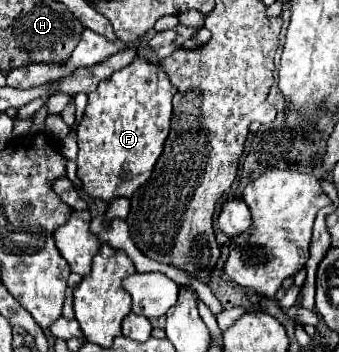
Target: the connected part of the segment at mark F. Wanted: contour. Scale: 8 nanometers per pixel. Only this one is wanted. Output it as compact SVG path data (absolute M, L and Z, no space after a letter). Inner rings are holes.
M135 57L133 63L115 71L109 79L101 81L95 91L89 93L89 103L85 107L85 115L81 125L77 127L77 177L83 183L83 189L89 197L101 201L113 201L115 197L131 197L151 175L159 155L163 153L163 143L169 135L171 127L171 99L177 89L171 85L167 73L159 67L159 63L147 61L143 57Z

